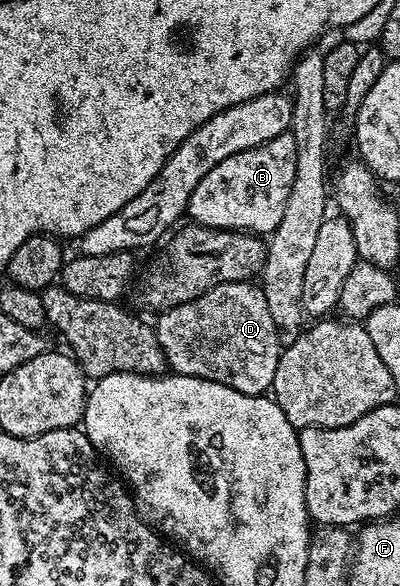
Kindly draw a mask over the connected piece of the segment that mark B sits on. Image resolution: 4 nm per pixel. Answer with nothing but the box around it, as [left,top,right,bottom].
[187,133,298,237]

